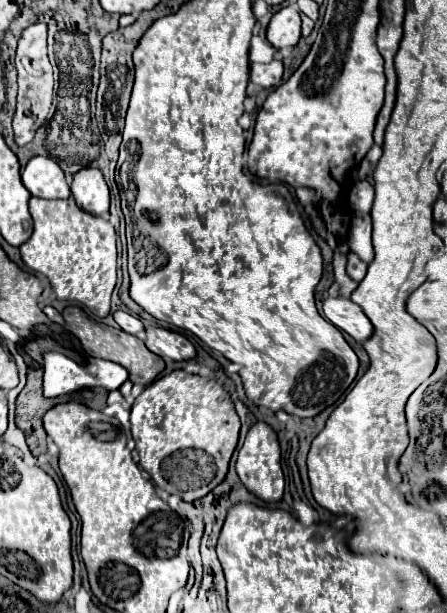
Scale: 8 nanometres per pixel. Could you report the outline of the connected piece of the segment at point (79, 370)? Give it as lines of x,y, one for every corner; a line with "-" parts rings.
48,351
42,357
46,397
60,397
73,391
94,387
112,391
128,379
128,371
112,361
88,359
86,365
80,365
56,351

